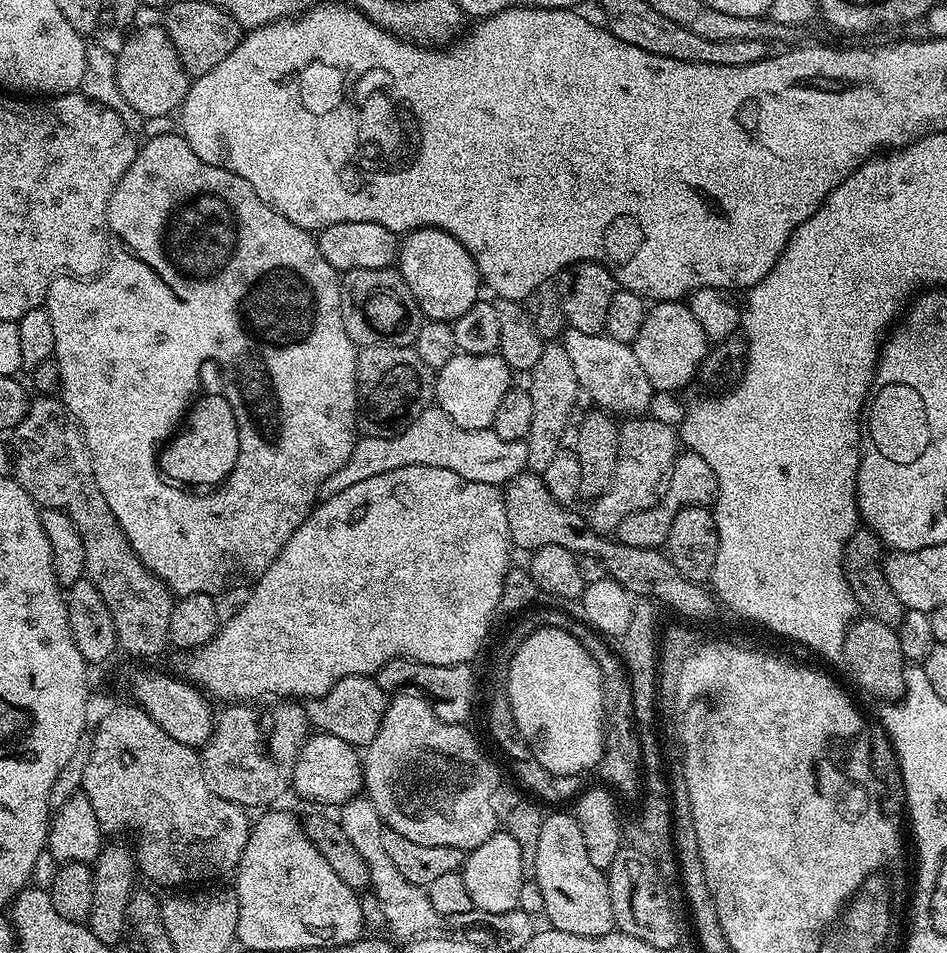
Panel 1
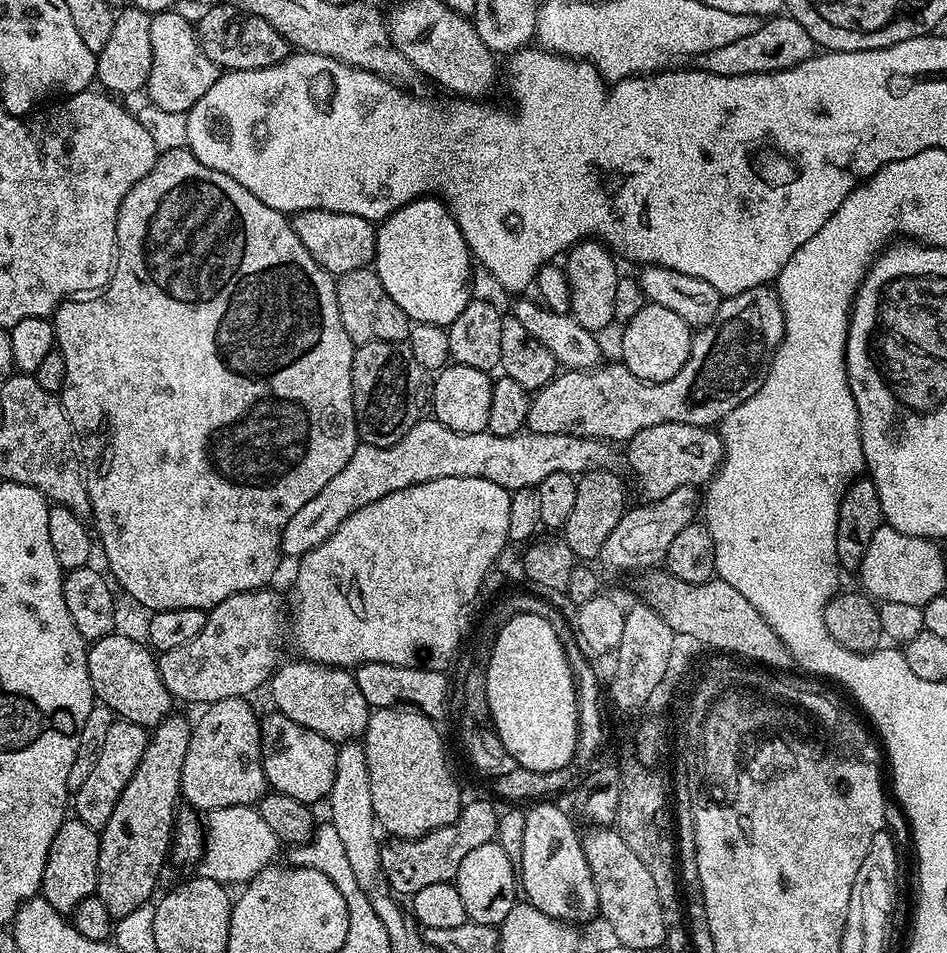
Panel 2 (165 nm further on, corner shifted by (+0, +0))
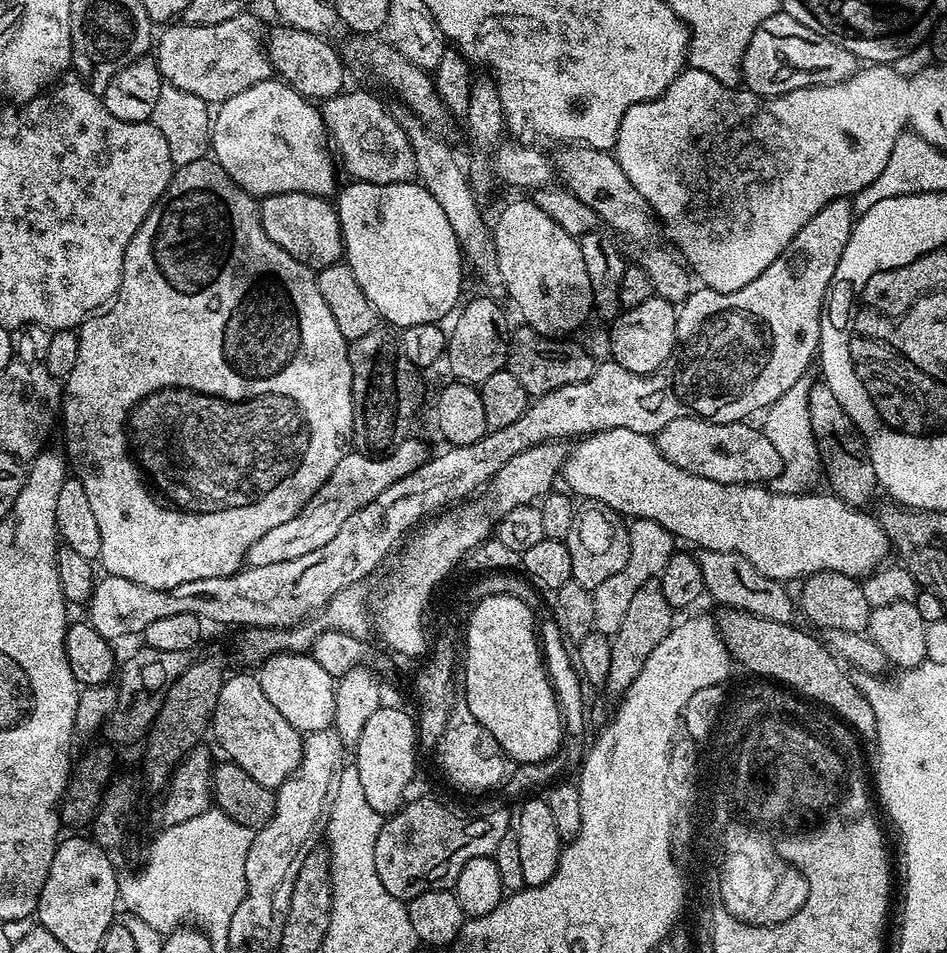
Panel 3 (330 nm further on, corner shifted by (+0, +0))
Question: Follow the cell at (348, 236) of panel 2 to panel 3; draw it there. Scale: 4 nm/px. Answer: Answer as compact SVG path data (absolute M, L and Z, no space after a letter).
M287 192L263 197L258 207L266 238L270 238L270 242L275 242L277 246L282 246L290 258L298 258L298 262L313 270L341 263L344 238L336 206L331 199L305 192Z

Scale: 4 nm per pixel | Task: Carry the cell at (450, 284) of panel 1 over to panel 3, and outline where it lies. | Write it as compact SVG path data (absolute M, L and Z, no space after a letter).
M358 180L348 182L343 188L344 185L334 200L344 238L343 259L358 286L362 286L362 294L370 298L370 306L374 306L377 317L383 323L385 320L393 324L388 326L396 330L418 326L422 322L435 324L443 321L443 316L451 317L461 303L460 287L464 284L466 257L460 251L454 226L450 226L442 206L434 202L434 194L426 191L419 182L371 184Z

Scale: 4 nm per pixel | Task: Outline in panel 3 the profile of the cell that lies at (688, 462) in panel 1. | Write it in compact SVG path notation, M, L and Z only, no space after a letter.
M633 519L628 524L630 534L630 562L622 566L618 574L613 574L611 578L606 578L602 586L591 589L594 598L594 629L601 636L609 638L615 636L626 619L626 609L629 608L634 593L640 587L646 586L646 582L657 579L660 571L670 562L674 551L674 537L671 532L666 531L657 520Z

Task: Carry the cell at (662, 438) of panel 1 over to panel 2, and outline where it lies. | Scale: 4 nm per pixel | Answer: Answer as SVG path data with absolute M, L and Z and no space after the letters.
M682 422L646 426L646 430L638 430L638 434L627 441L626 448L636 488L648 502L666 498L666 494L674 494L679 488L707 485L724 460L724 443L720 441L719 431Z

